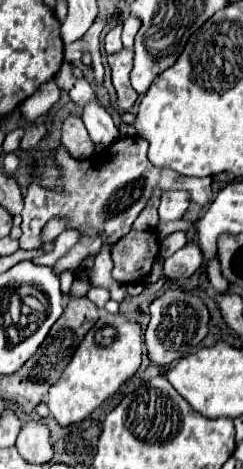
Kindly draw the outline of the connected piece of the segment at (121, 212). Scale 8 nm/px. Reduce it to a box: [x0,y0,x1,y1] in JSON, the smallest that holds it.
[19,136,211,272]

